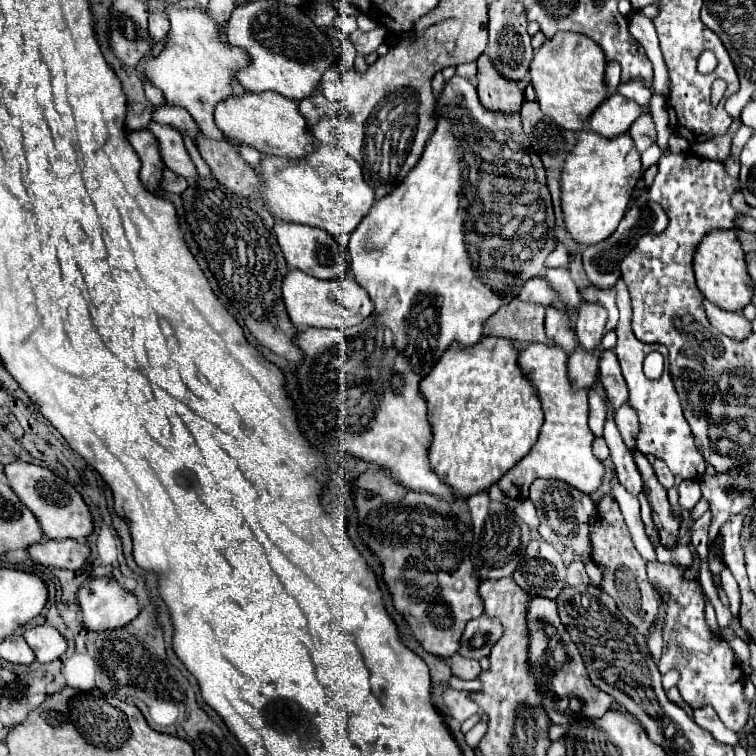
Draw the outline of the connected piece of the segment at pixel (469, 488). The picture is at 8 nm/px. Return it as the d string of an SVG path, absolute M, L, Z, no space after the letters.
M482 337L474 347L450 347L434 369L420 381L420 391L428 403L432 423L432 445L428 451L430 465L442 483L454 489L458 497L470 497L488 489L508 469L512 469L536 443L544 423L542 405L536 387L518 365L518 349L508 339Z

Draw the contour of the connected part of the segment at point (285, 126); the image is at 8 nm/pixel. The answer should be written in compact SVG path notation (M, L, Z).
M244 93L240 97L226 99L218 103L214 117L226 137L256 147L264 155L302 159L314 151L314 137L310 135L308 121L298 111L298 105L280 93Z

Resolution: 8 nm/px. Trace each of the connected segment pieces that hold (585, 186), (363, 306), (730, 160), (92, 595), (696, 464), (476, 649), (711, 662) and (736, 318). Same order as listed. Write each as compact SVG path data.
M582 131L562 171L562 211L568 233L584 245L596 245L622 221L632 199L634 183L642 177L640 153L630 135L606 139L594 131Z
M290 271L282 285L284 305L290 315L290 321L296 327L352 327L362 323L372 311L374 303L358 283L354 283L354 277L338 277L338 279L316 279L302 271Z
M732 153L724 159L724 169L726 169L726 173L730 175L730 177L734 177L734 179L739 178L739 172L740 172L740 159L738 157L734 157Z
M90 577L78 591L78 603L84 625L92 631L128 625L140 613L136 597L112 577Z
M618 279L616 283L616 291L618 291L618 309L620 309L620 321L616 327L616 335L618 335L618 345L616 345L616 355L622 367L622 375L628 383L630 389L630 407L634 407L638 419L640 419L640 433L638 433L638 449L642 453L652 453L658 459L662 459L668 469L674 475L682 475L684 479L698 479L706 473L706 461L700 455L700 451L696 449L690 425L686 423L684 415L682 415L682 407L680 407L680 397L672 385L670 373L664 369L660 379L646 379L646 375L642 373L642 361L650 351L660 351L666 359L668 351L662 345L648 345L642 343L640 339L634 337L632 327L630 327L630 317L632 317L632 307L630 307L630 295L628 295L628 287L622 279Z
M482 613L478 619L466 625L466 631L460 641L460 655L470 659L488 657L494 641L502 637L502 623L498 619L490 619L490 615Z
M648 563L648 577L654 589L666 601L664 641L672 651L672 657L676 659L674 667L680 669L680 673L684 673L684 685L678 685L682 699L690 707L702 707L702 705L714 707L722 723L738 733L750 719L750 709L752 709L752 703L744 695L746 677L728 643L720 635L714 635L706 625L700 583L684 581L680 567L662 563Z
M704 301L706 307L706 315L710 319L710 323L726 337L734 339L734 341L742 341L746 339L746 335L752 333L752 323L742 315L742 313L730 313L730 311L722 311L720 307L712 305L710 301Z

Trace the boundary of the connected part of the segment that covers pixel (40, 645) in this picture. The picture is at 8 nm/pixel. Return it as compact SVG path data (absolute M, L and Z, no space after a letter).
M50 625L26 629L24 639L40 663L56 661L66 651L66 639L60 635L58 629L50 627Z

